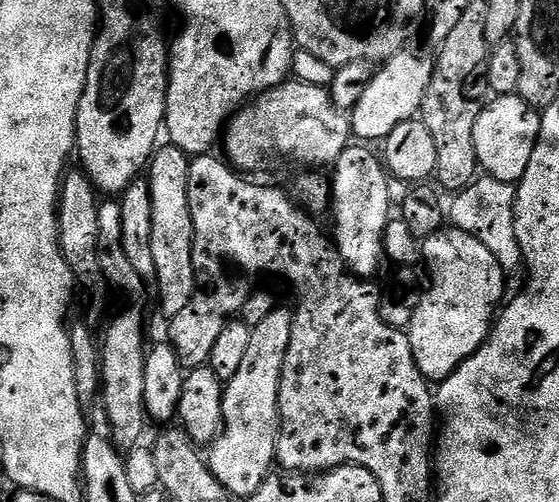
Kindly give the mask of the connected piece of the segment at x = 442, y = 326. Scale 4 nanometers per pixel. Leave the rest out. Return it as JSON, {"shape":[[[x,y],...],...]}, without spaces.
{"shape":[[[444,226],[434,232],[432,236],[426,237],[425,264],[426,260],[428,266],[431,267],[431,285],[428,286],[427,293],[424,291],[422,295],[420,295],[419,305],[416,308],[416,312],[413,314],[410,327],[406,329],[406,333],[409,342],[413,346],[413,358],[417,362],[417,370],[421,370],[421,374],[428,382],[442,382],[445,378],[449,378],[449,374],[453,374],[457,370],[457,366],[461,366],[461,362],[465,362],[469,359],[469,357],[471,357],[474,352],[487,341],[487,335],[491,332],[491,326],[495,323],[497,313],[504,303],[503,279],[505,279],[505,273],[501,266],[501,262],[494,257],[493,252],[489,250],[483,242],[478,241],[477,238],[473,238],[471,234],[466,234],[466,232],[461,231],[460,228],[454,226]]]}

